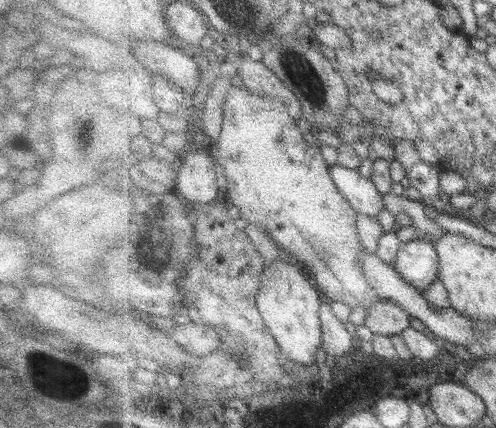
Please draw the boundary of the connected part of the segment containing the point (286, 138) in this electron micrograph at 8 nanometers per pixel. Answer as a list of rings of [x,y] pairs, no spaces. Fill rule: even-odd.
[[[232,86],[225,98],[225,121],[222,132],[219,133],[220,142],[215,152],[216,161],[225,168],[229,184],[226,188],[228,198],[232,204],[241,210],[241,218],[247,220],[249,224],[256,224],[266,229],[266,232],[279,244],[286,255],[296,257],[296,261],[301,265],[307,266],[312,278],[319,283],[320,290],[324,291],[325,298],[334,302],[343,302],[351,308],[363,308],[368,314],[370,310],[381,298],[378,291],[371,285],[368,280],[364,266],[362,266],[361,254],[365,252],[365,244],[361,239],[358,226],[359,214],[352,203],[343,195],[343,191],[339,189],[335,178],[331,171],[331,165],[326,162],[322,156],[322,150],[316,150],[314,145],[306,140],[306,136],[302,134],[300,126],[296,124],[296,119],[291,115],[289,104],[282,99],[274,96],[261,95],[253,93],[246,86]]]

